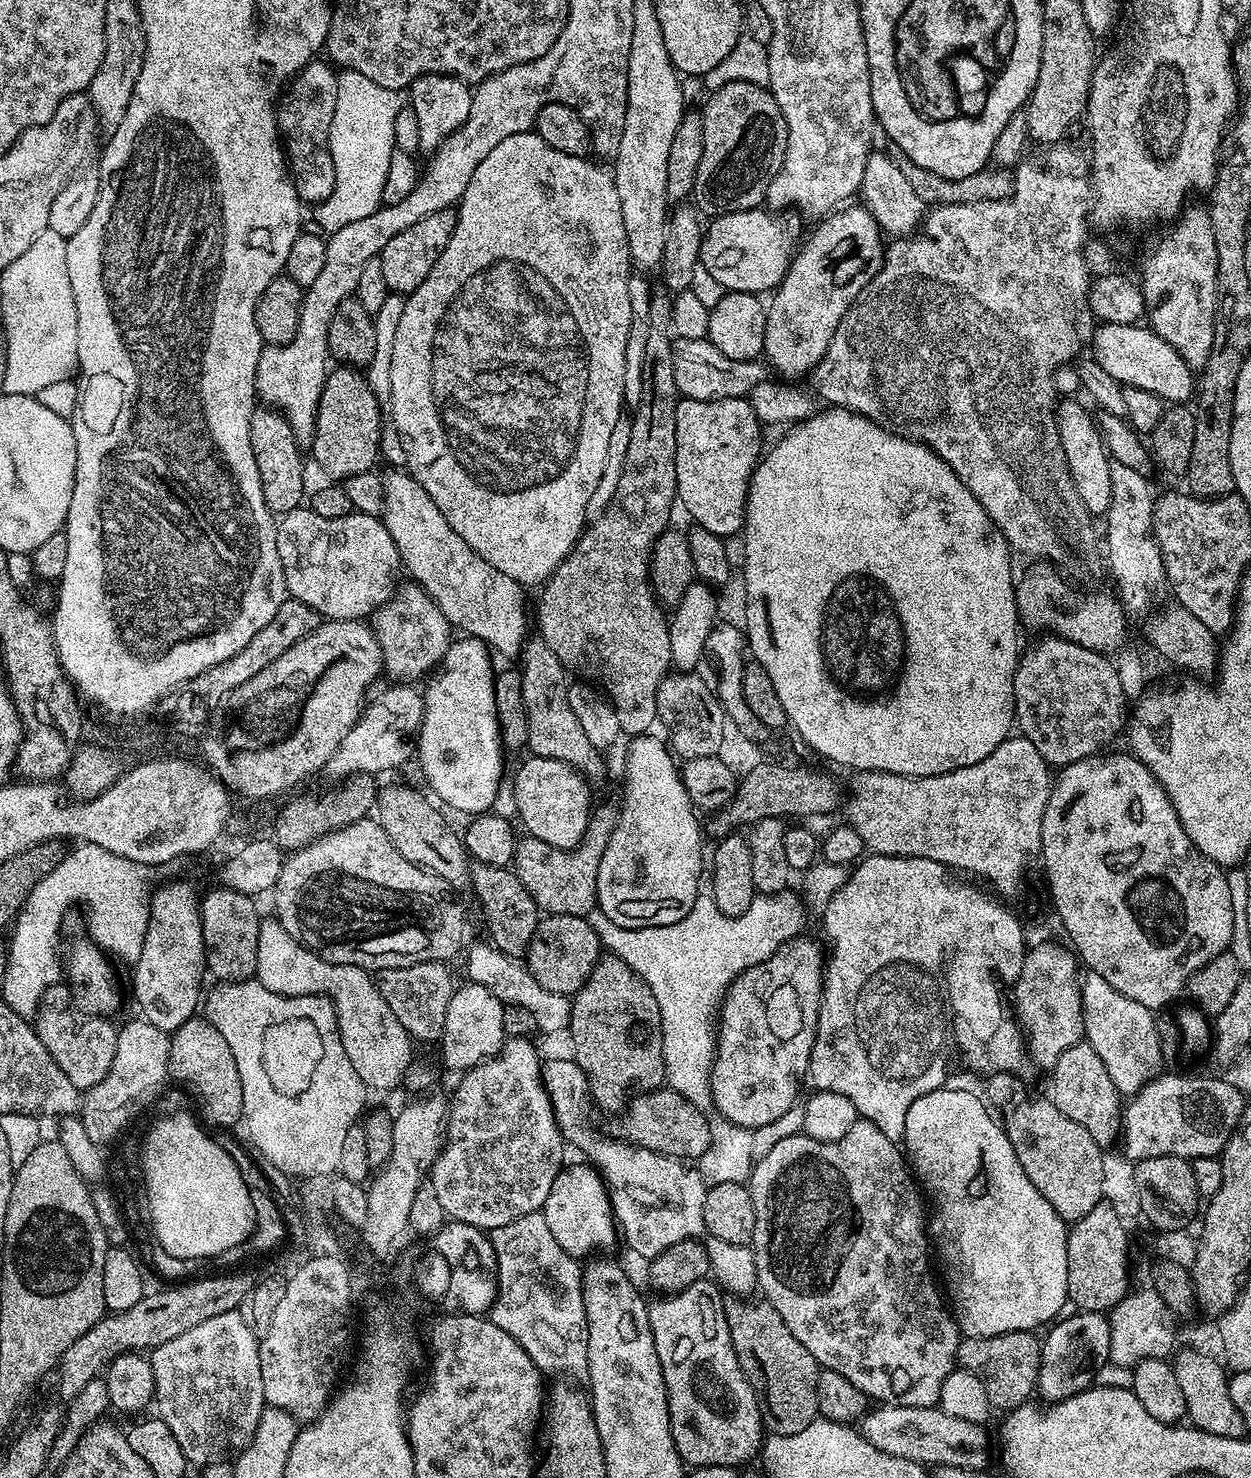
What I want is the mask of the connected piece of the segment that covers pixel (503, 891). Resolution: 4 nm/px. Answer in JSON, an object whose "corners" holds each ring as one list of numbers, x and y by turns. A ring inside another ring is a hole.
{"corners":[[473,863,470,868,470,888,471,891,476,891,476,900,480,903,484,924,488,927,487,939,492,947,508,956,523,957,527,953,536,925,542,919,542,913,536,907,534,898,530,898,530,890,522,886,515,871,478,863]]}

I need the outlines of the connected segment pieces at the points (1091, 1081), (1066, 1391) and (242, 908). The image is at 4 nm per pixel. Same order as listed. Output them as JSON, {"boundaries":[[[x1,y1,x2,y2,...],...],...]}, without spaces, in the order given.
{"boundaries":[[[1081,1042,1062,1050,1058,1062,1050,1069,1048,1092,1046,1099,1062,1114,1066,1114,1073,1122,1081,1124,1090,1138,1098,1142,1105,1150,1111,1149,1112,1143,1119,1141,1122,1136,1122,1093,1110,1082,1110,1074,1102,1058,1094,1051,1094,1046]],[[1076,1310,1073,1313,1073,1316,1065,1315,1057,1319,1041,1341,1037,1393,1047,1403,1065,1400,1093,1387,1095,1380,1092,1379,1099,1374,1103,1364,1105,1366,1109,1363,1111,1332,1108,1325,1109,1317,1103,1312]],[[217,886,213,892,203,893,200,900,202,934,205,942,205,958,207,971,212,972,220,982,233,980,250,980,256,975,256,963,258,962,258,930,262,913,256,909,256,900,246,893,238,893,234,889,225,886]]]}

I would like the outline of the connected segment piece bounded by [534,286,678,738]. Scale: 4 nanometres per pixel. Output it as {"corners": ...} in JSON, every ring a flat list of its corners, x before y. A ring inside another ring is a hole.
{"corners":[[656,286,651,289,650,296,650,331,647,332,646,350,643,351,642,365,642,402,631,413,630,419,632,429,630,430,630,447,626,450,626,463,622,466,622,478,618,478,618,490,614,490,614,498,602,510,600,516,595,517,585,527,580,534,580,541,572,547,572,552,563,562,556,567,556,571,544,581,539,589,540,601,534,608,534,624,540,627,538,632,539,639,554,650,554,658,562,662,562,666,569,673,577,672,579,679,584,682,591,682,596,688,602,690,609,703,612,704,614,712,617,714,618,726,625,737,642,736,653,731,657,723,658,686,664,680,669,670,672,668,672,655,670,654,670,634,668,633,669,617,665,609,661,607,656,599,656,593,652,591,650,579,650,565,652,563,652,548,656,545,656,539,669,527,668,519,672,516,672,504,677,503,676,499,676,405,678,403,678,393,674,382,674,333,672,331,672,300,673,293,663,286]]}

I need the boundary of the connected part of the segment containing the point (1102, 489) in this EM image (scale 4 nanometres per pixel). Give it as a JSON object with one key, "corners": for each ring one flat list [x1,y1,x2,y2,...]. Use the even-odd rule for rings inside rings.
{"corners":[[1064,398,1058,404,1058,423,1060,426,1060,441,1066,454,1066,462,1070,474,1076,483,1078,498,1093,514,1107,513,1110,506,1110,466,1113,461,1109,457,1108,448,1101,436,1094,416,1087,412,1076,398]]}

